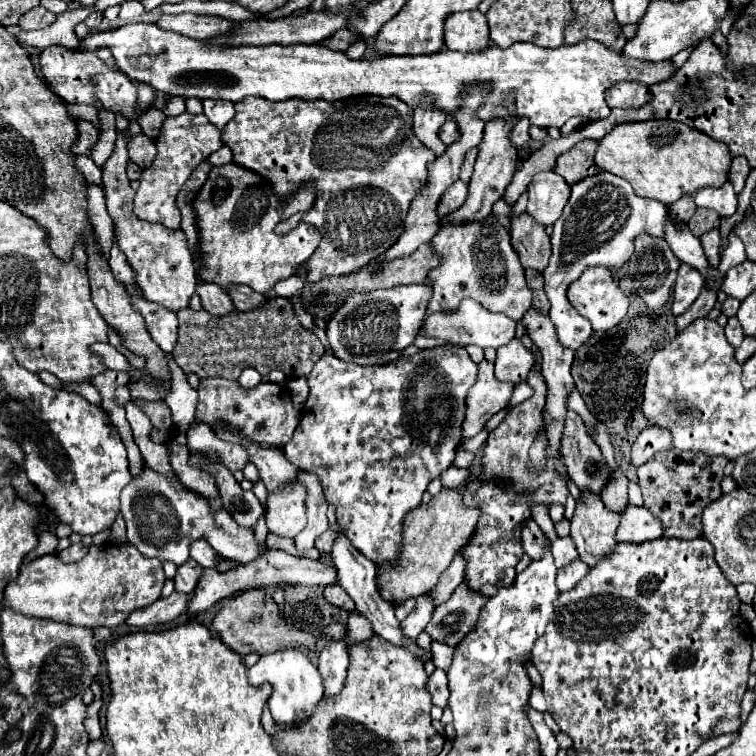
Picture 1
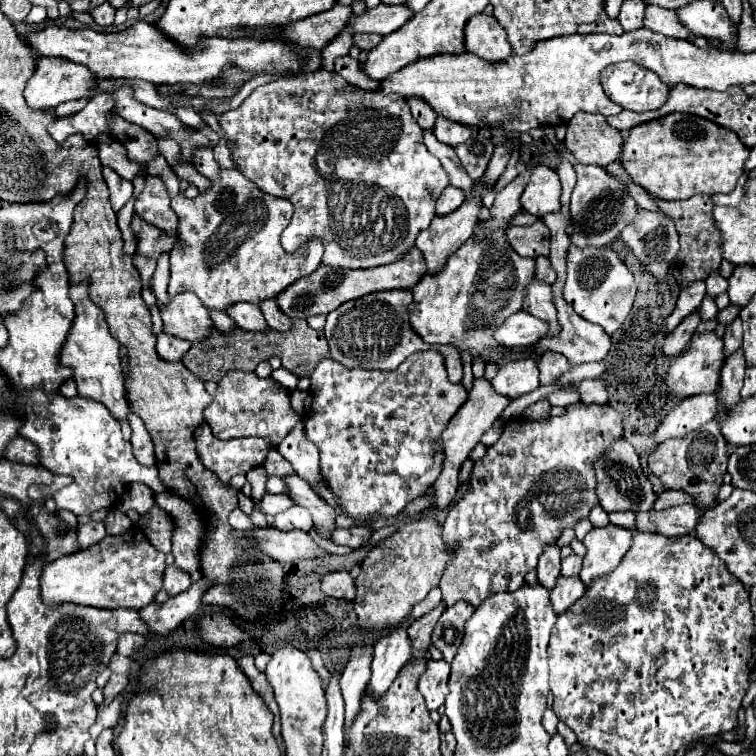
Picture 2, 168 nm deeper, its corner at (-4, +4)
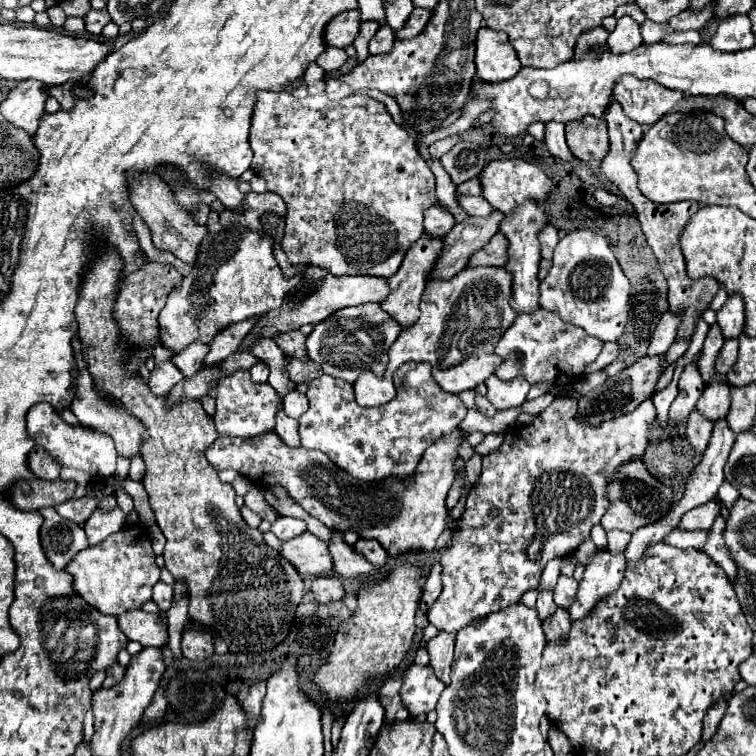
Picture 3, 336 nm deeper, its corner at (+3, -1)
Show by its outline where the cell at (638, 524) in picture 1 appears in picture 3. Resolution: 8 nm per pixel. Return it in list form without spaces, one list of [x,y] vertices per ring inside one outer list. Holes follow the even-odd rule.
[[[715,502],[697,506],[689,512],[685,512],[685,516],[681,518],[681,524],[677,526],[679,530],[697,530],[697,528],[711,528],[715,516],[719,514],[719,506]]]

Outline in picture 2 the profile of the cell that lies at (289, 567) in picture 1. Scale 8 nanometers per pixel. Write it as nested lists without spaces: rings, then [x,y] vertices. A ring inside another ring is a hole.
[[[202,577],[200,581],[192,583],[188,591],[170,597],[166,603],[152,601],[148,607],[140,609],[140,617],[148,623],[148,631],[152,635],[168,635],[172,633],[182,621],[196,615],[200,609],[202,595],[206,593],[208,583]]]

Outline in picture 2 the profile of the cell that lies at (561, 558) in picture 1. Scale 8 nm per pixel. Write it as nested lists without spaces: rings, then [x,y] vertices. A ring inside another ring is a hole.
[[[570,555],[570,557],[562,559],[562,571],[560,571],[560,575],[562,577],[574,577],[574,575],[580,573],[580,569],[582,569],[582,559],[578,555]]]

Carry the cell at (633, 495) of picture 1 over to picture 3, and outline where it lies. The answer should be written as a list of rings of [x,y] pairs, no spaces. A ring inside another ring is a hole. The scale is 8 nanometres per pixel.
[[[722,515],[716,518],[716,524],[713,524],[709,540],[705,543],[703,551],[709,555],[715,563],[724,569],[725,573],[732,582],[737,575],[737,567],[731,558],[731,554],[725,540],[723,538],[723,530],[725,529],[725,521]]]

